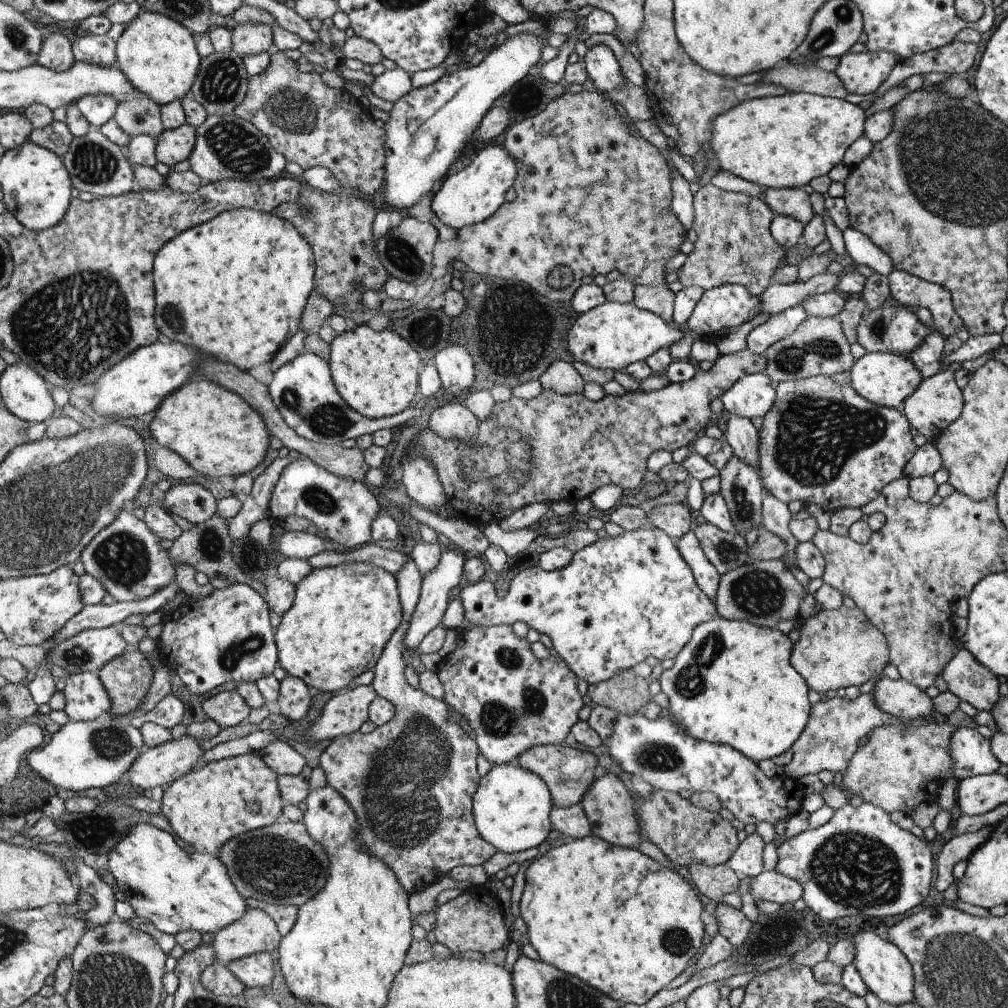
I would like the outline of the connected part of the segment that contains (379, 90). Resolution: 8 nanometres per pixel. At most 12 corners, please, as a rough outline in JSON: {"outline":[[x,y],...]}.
{"outline":[[400,68],[376,76],[370,91],[396,103],[411,92],[411,75]]}

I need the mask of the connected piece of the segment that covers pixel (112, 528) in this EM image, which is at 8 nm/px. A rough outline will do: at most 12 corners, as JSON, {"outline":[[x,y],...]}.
{"outline":[[124,510],[87,545],[84,572],[115,602],[176,580],[144,520]]}

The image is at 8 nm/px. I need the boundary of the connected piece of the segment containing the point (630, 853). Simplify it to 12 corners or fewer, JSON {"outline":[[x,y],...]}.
{"outline":[[594,835],[526,869],[543,962],[644,1005],[704,949],[684,877]]}

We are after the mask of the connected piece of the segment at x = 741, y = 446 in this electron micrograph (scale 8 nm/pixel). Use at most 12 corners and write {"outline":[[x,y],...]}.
{"outline":[[730,415],[723,437],[736,457],[759,472],[759,432]]}

